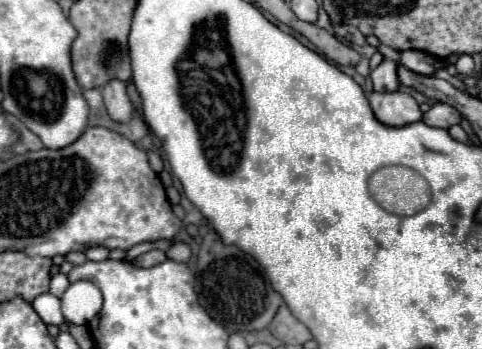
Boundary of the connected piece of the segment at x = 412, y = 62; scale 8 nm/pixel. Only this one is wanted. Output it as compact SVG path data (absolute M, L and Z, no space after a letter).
M399 50L399 60L405 68L417 72L417 74L425 74L425 76L433 76L435 74L435 66L427 62L425 52L419 50Z

